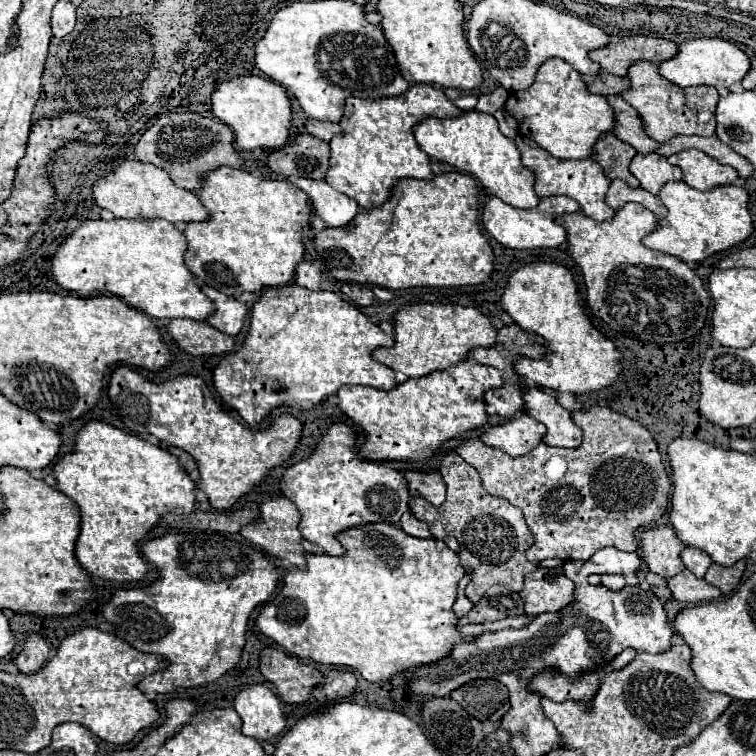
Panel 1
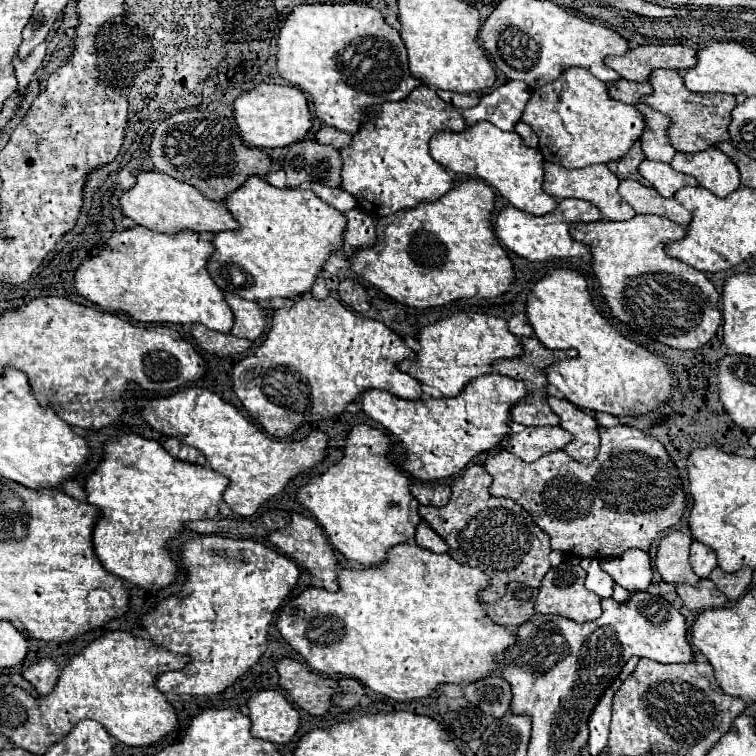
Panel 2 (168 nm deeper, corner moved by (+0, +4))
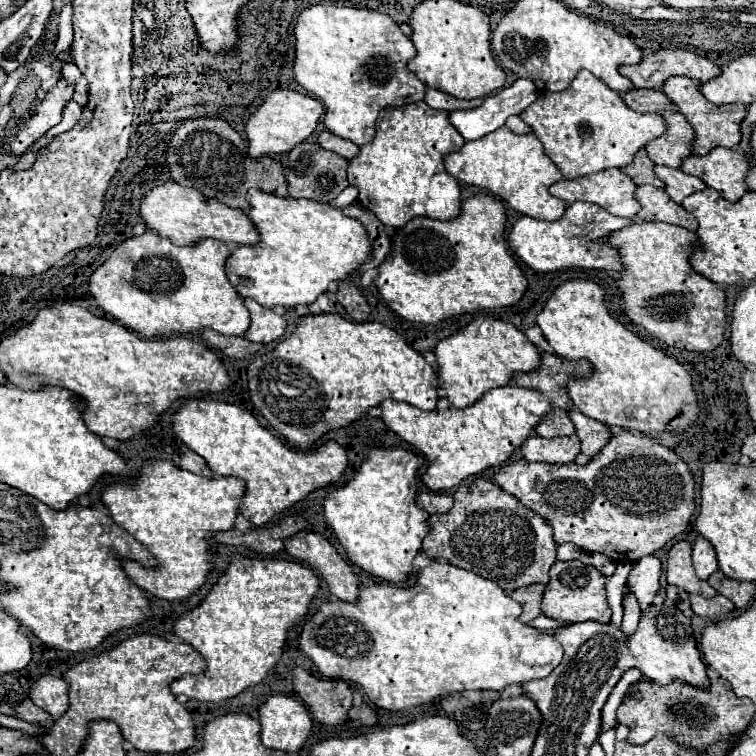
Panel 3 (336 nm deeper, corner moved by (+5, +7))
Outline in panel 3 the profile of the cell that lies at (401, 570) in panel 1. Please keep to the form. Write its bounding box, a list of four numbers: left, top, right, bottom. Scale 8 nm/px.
[298,561,564,711]

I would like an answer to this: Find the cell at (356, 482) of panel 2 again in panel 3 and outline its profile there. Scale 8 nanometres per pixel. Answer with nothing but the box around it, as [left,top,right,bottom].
[324,449,430,583]

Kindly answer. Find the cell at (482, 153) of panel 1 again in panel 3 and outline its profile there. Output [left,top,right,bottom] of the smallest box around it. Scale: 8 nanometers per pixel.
[444,127,568,221]

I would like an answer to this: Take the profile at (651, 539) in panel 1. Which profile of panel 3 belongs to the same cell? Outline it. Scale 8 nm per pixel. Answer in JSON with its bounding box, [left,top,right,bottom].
[666,541,716,599]

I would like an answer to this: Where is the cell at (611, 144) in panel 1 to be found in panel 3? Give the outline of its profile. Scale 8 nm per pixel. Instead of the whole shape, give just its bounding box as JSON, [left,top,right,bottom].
[622,149,664,189]

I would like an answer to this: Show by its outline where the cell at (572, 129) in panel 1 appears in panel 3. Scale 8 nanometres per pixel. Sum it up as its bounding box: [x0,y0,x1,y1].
[520,71,666,179]

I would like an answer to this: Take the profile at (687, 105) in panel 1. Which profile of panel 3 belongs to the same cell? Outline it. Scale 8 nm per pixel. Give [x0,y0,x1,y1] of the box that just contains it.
[662,77,746,155]

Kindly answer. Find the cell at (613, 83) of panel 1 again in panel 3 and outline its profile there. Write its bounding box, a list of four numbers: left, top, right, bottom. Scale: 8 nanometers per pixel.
[622,89,678,113]

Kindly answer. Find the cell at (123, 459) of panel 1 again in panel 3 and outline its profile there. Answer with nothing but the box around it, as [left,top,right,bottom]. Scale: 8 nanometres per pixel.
[102,461,246,601]

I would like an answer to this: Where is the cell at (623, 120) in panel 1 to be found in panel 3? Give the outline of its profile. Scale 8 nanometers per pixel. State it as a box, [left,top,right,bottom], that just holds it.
[646,113,694,169]

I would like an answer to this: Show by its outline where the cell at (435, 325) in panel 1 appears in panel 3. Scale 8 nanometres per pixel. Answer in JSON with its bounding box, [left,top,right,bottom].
[434,319,540,409]

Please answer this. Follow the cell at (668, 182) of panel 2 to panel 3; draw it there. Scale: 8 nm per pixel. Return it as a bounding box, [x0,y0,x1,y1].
[654,167,706,203]

